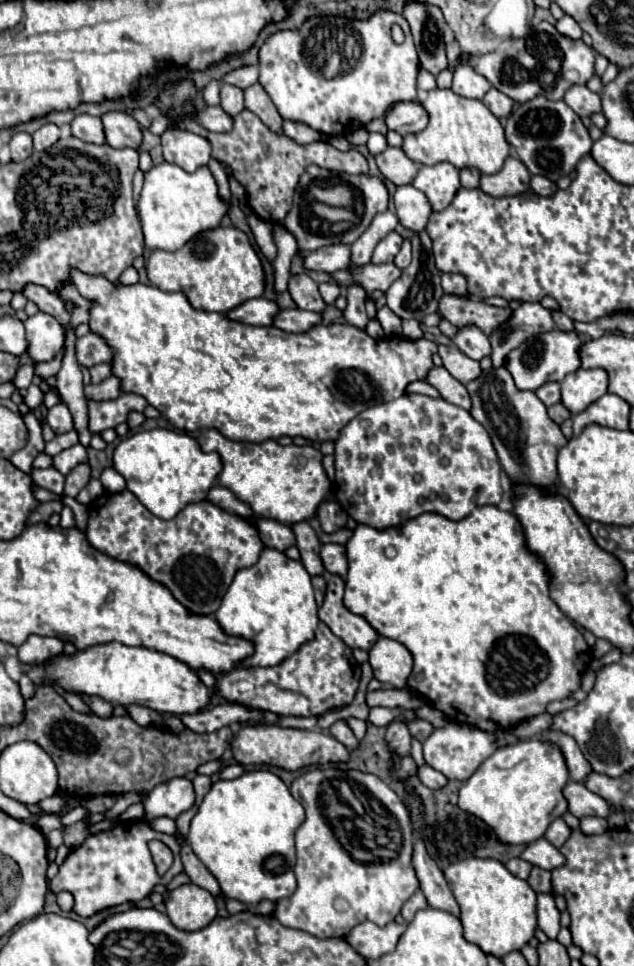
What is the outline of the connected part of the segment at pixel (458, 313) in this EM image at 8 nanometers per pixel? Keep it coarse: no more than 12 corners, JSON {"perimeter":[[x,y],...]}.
{"perimeter":[[443,294],[439,312],[455,326],[489,334],[511,308]]}

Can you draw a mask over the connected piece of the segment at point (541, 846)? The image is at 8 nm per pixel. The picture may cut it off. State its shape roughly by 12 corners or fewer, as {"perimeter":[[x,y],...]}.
{"perimeter":[[545,838],[529,844],[521,858],[549,872],[565,856]]}

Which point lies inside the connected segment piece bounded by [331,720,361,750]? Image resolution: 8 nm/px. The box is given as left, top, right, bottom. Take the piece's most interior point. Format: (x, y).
(340, 730)

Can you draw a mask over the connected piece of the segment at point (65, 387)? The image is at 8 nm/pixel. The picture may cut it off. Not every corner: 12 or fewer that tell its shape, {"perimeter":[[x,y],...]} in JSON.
{"perimeter":[[67,332],[67,354],[57,390],[73,414],[79,442],[89,446],[87,400],[81,368],[73,356],[75,334]]}

